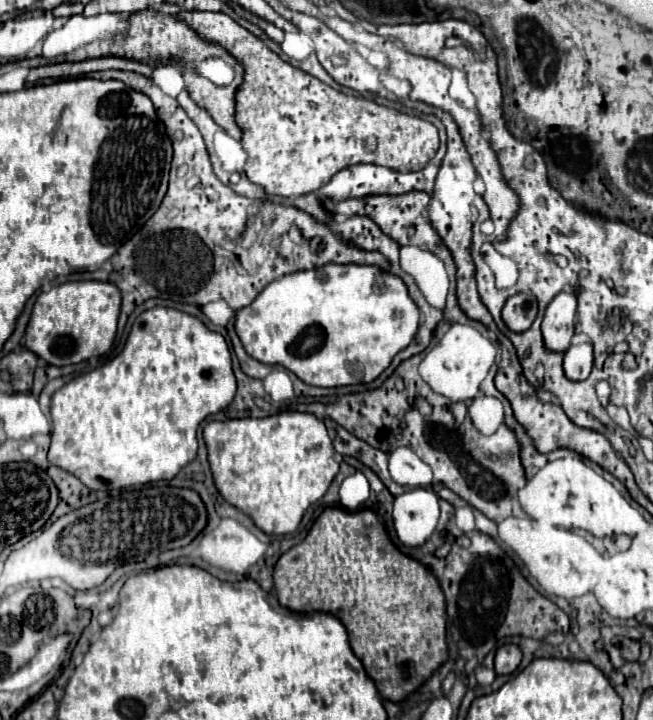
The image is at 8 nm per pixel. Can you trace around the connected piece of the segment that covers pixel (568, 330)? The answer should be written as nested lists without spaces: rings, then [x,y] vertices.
[[[559,292],[545,310],[545,318],[541,324],[545,346],[553,352],[565,352],[575,334],[575,318],[577,318],[577,294],[575,292]]]

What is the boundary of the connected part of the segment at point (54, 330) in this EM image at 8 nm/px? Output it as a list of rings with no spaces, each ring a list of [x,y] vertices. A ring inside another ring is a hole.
[[[65,282],[35,300],[25,346],[53,366],[77,364],[111,350],[121,312],[121,290],[113,282]]]

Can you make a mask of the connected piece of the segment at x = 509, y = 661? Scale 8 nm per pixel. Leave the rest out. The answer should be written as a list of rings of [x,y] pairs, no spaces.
[[[505,644],[495,654],[495,672],[497,674],[511,674],[517,670],[521,662],[521,650],[517,644]]]

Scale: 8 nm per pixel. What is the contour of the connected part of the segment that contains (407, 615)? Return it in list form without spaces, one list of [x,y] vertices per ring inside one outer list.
[[[343,508],[323,510],[307,538],[277,560],[273,578],[281,606],[293,612],[327,612],[345,624],[355,656],[363,662],[365,672],[385,700],[401,702],[447,660],[447,612],[439,580],[419,560],[393,546],[385,526],[369,508],[357,512]]]

